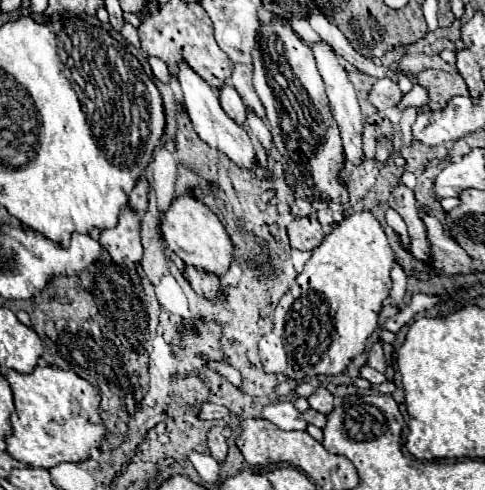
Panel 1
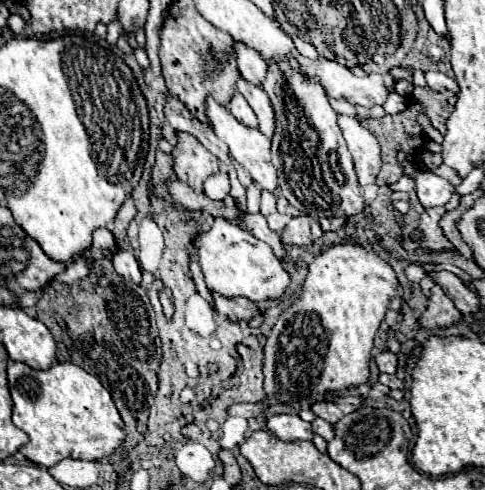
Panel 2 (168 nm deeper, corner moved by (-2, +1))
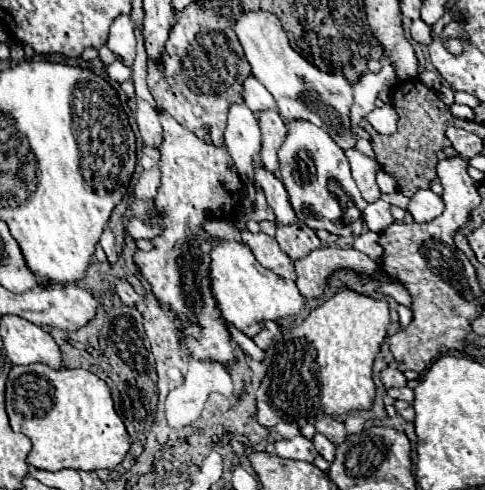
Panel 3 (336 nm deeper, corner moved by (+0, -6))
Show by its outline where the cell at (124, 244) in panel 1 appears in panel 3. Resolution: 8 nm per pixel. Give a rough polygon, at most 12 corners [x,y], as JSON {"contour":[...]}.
{"contour":[[127,280],[117,282],[115,292],[125,306],[135,306],[139,296]]}

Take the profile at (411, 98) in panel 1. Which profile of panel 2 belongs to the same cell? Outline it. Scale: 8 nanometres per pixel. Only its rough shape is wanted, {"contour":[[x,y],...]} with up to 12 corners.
{"contour":[[399,93],[387,97],[383,109],[397,115],[407,109],[407,99]]}

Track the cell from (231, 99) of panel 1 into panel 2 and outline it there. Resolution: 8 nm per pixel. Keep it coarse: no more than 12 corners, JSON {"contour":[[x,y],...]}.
{"contour":[[239,91],[227,109],[239,123],[257,127],[257,117]]}

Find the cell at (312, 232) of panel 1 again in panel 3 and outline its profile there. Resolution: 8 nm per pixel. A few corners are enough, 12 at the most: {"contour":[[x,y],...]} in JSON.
{"contour":[[279,224],[275,240],[291,260],[321,246],[305,224]]}

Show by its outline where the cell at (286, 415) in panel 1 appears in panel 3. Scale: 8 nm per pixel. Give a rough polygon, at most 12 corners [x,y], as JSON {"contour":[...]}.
{"contour":[[305,436],[275,442],[275,452],[287,460],[313,462],[317,450]]}

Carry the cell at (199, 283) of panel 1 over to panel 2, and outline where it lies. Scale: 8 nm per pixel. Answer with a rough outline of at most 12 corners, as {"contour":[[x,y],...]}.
{"contour":[[211,293],[215,311],[231,321],[261,325],[257,305],[245,297],[227,299]]}

